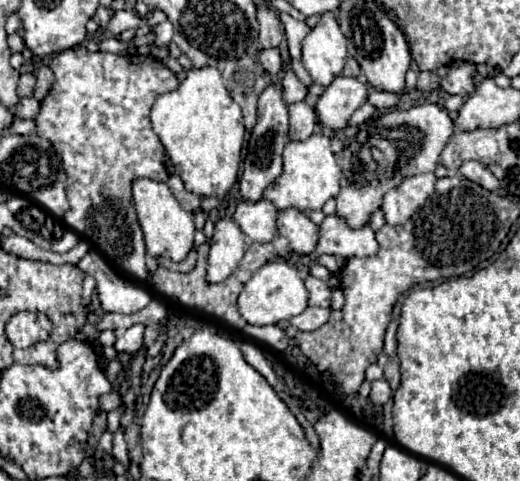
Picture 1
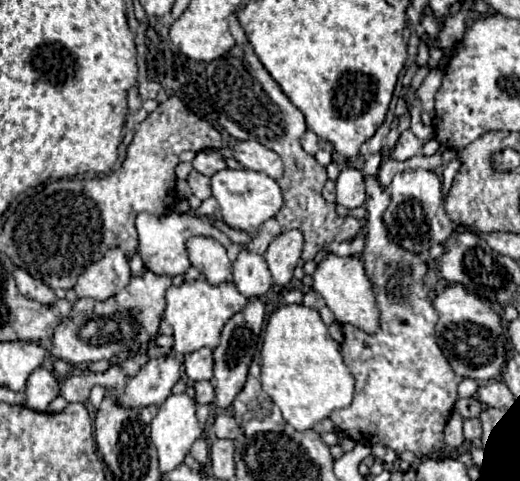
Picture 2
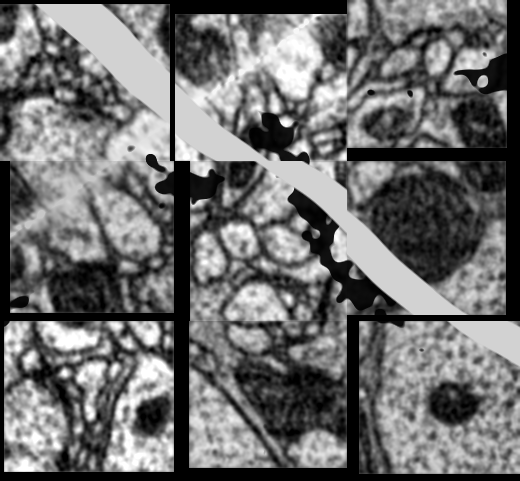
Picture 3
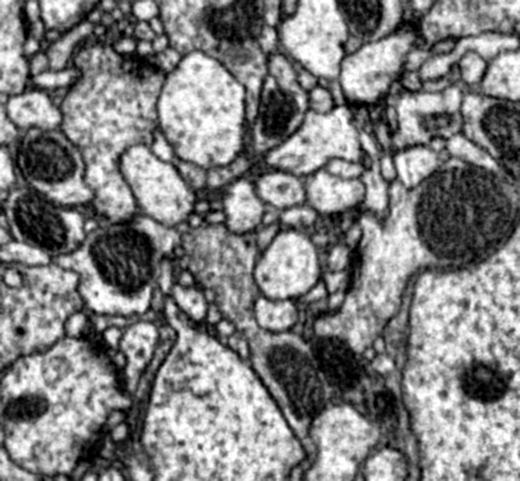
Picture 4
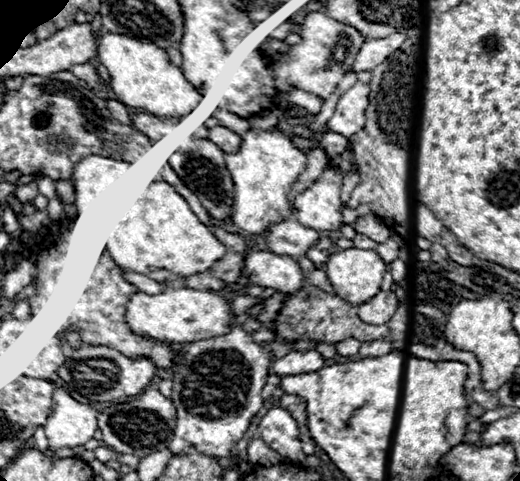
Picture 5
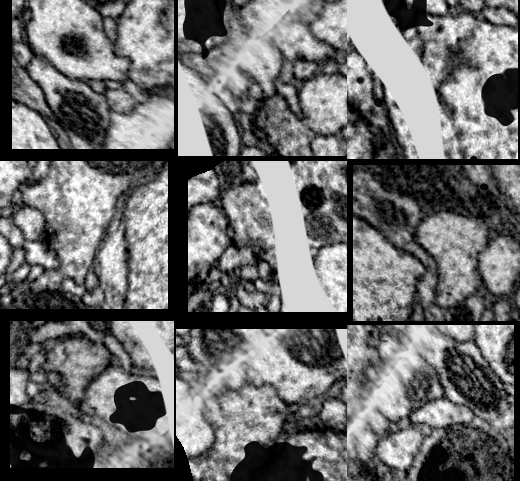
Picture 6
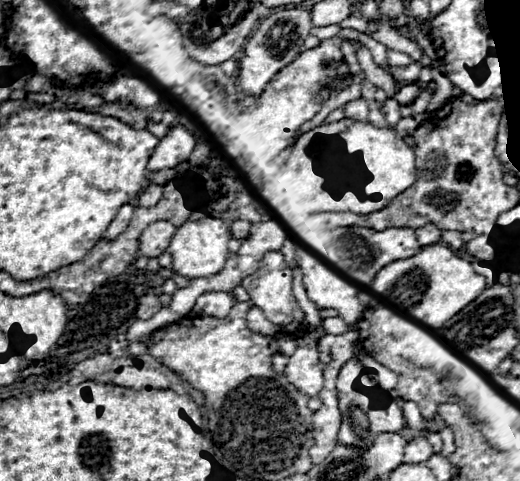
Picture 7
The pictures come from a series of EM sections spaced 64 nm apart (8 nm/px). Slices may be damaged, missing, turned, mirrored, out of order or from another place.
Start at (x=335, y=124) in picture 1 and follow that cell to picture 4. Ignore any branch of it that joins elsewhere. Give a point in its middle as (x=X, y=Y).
(x=366, y=75)

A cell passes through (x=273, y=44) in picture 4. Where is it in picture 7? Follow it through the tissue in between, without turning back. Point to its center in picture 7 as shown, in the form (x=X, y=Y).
(x=428, y=235)

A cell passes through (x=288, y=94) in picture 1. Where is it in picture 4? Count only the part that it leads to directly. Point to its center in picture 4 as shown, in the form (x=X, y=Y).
(x=307, y=79)

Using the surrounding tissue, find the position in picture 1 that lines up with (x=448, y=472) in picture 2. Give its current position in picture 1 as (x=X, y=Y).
(x=48, y=37)

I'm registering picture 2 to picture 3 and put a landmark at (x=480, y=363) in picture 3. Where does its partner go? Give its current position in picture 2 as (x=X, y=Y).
(x=22, y=102)

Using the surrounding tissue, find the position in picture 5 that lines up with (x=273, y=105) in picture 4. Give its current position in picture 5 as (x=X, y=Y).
(x=198, y=179)

